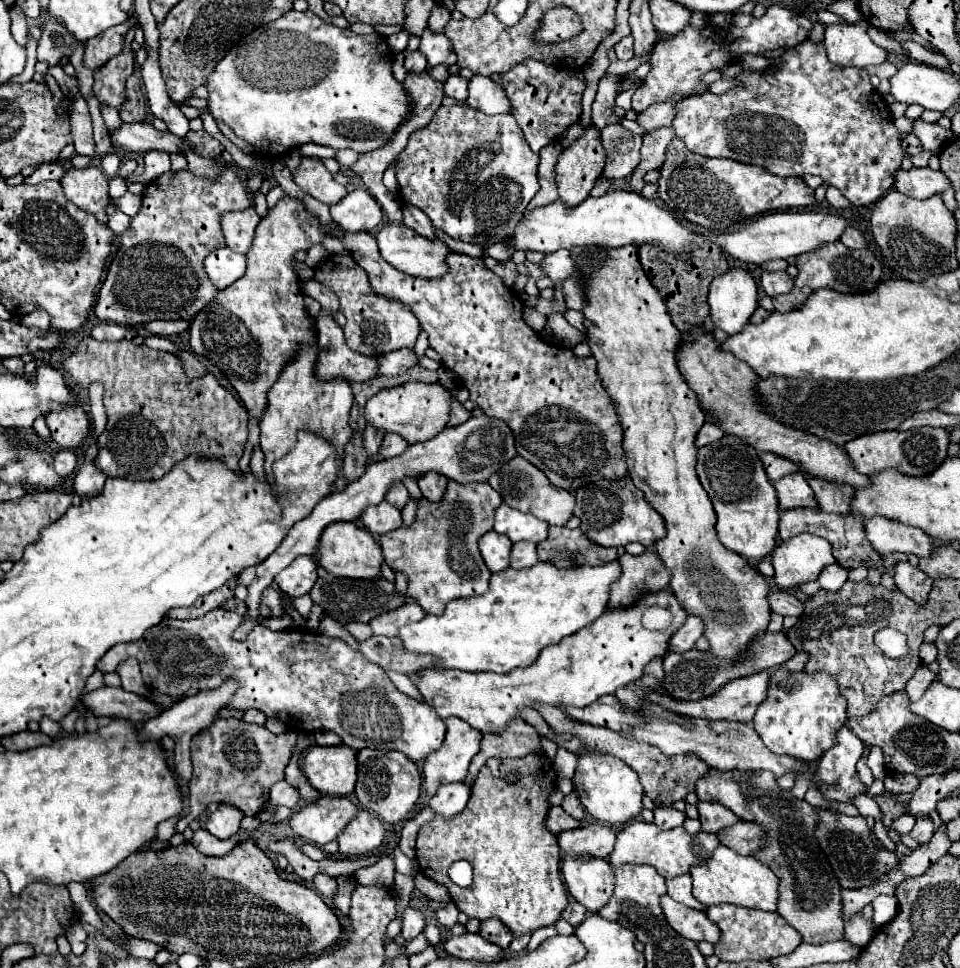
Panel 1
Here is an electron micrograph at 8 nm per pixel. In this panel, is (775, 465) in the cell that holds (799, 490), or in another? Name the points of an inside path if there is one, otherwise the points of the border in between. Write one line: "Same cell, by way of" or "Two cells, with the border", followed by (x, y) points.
Two cells, with the border (773, 483), (776, 480), (780, 480), (780, 478), (784, 478), (784, 476), (789, 476), (790, 474), (794, 474), (794, 472), (801, 471)

